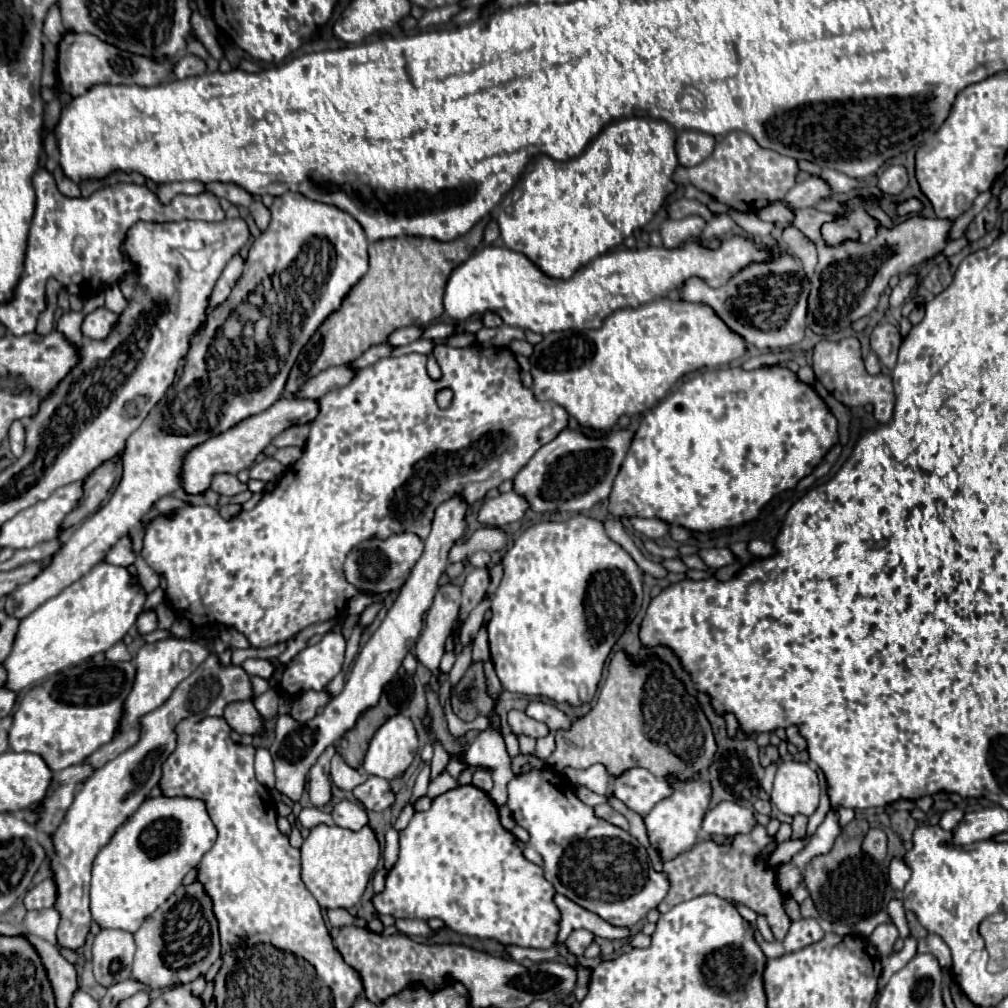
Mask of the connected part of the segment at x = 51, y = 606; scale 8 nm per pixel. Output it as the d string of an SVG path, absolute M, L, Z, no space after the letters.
M105 561L97 563L87 575L83 575L79 581L63 589L57 597L49 599L21 621L13 651L3 663L7 669L5 687L21 691L45 679L47 675L77 665L123 641L127 631L143 613L145 599L145 589L131 581L131 573L125 567L117 567Z

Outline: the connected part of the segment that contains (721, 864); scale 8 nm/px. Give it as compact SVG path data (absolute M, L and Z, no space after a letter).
M755 825L749 833L737 833L733 837L733 843L723 845L715 843L713 839L699 841L691 849L679 853L675 859L665 861L663 869L667 871L671 879L671 891L663 899L663 903L657 907L659 913L667 913L677 903L695 899L699 895L713 893L733 905L741 903L749 909L753 909L757 915L763 915L775 935L777 941L781 941L791 925L789 915L785 913L785 895L779 891L777 885L777 867L771 865L769 855L765 855L763 861L759 857L765 853L765 849L775 843L775 837L767 833L763 825Z

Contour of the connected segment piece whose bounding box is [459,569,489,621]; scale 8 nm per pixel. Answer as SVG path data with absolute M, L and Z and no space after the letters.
M475 569L467 575L463 583L463 599L461 599L461 615L459 621L465 621L473 607L485 597L489 587L489 571L487 569Z

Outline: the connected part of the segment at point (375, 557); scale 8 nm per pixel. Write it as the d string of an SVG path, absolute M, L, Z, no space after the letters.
M397 533L387 539L377 539L377 537L367 539L349 551L345 561L345 579L357 591L371 597L387 591L399 591L407 581L407 577L411 575L411 569L419 561L423 549L425 545L421 537L417 537L415 533Z

